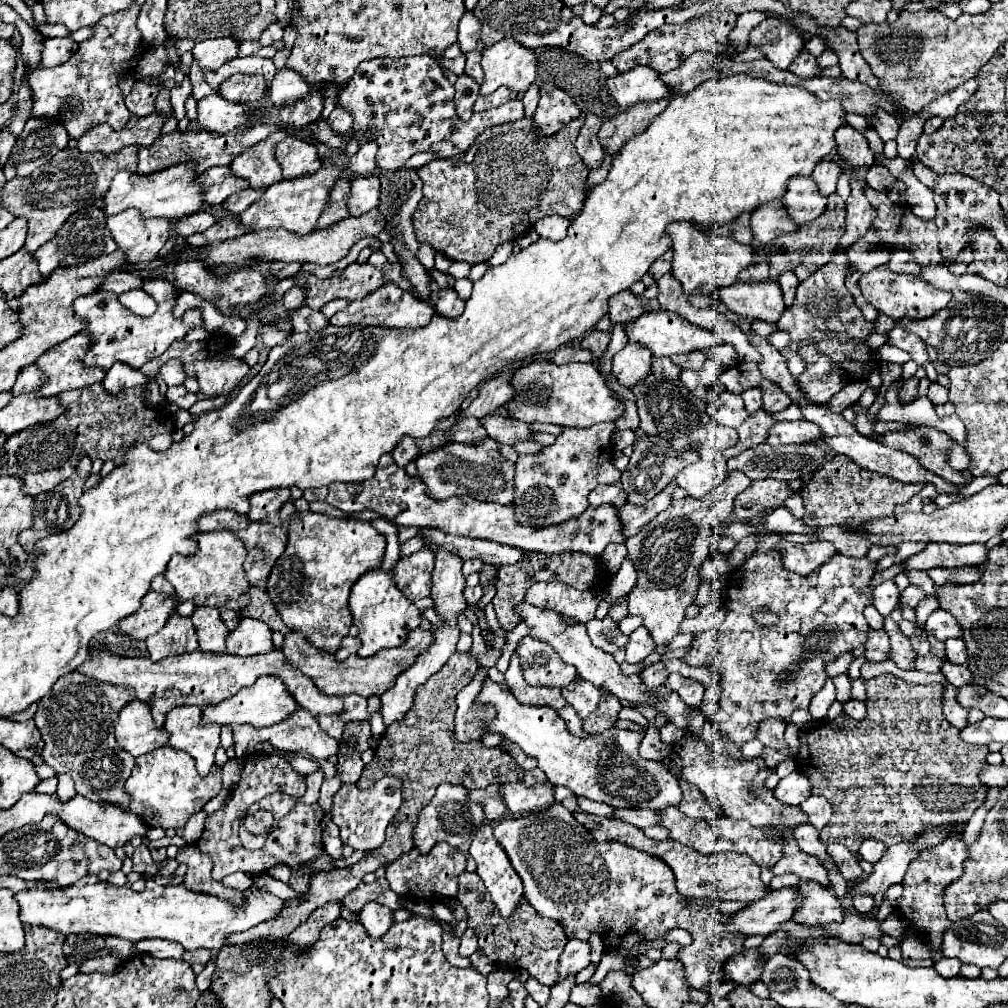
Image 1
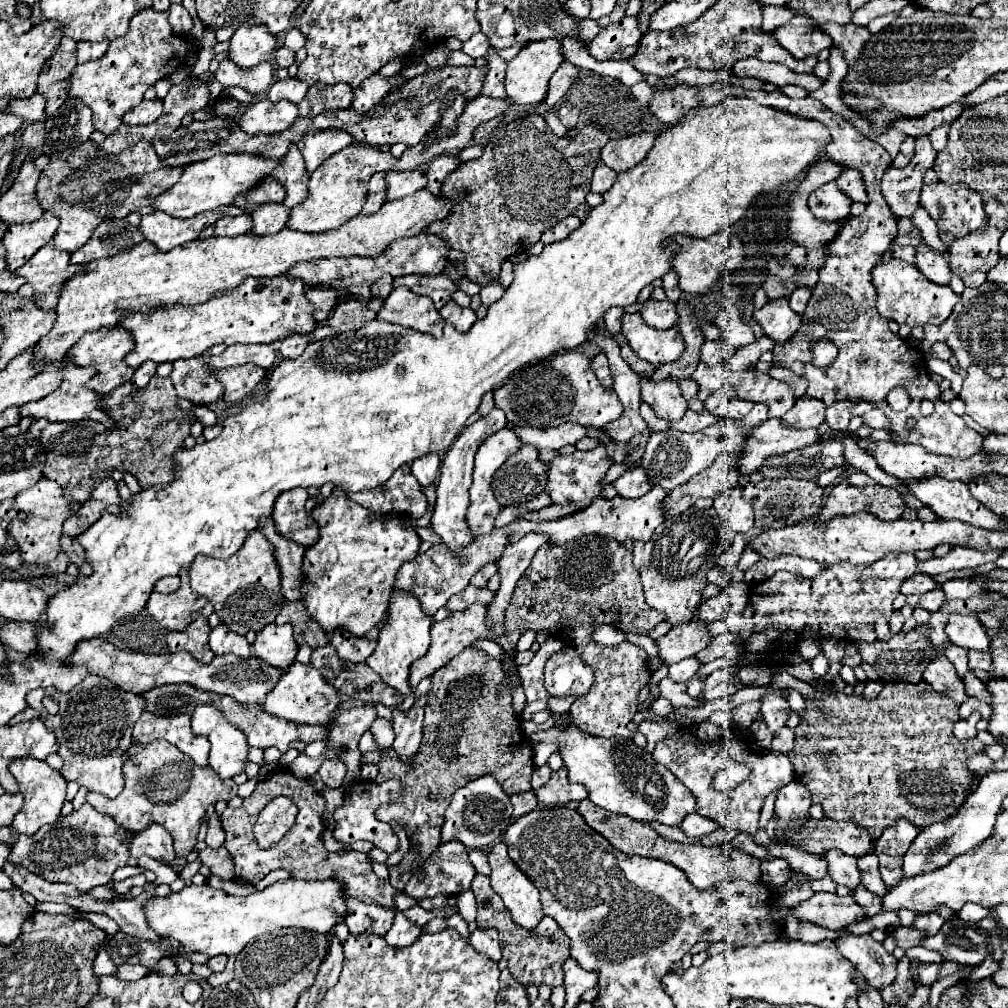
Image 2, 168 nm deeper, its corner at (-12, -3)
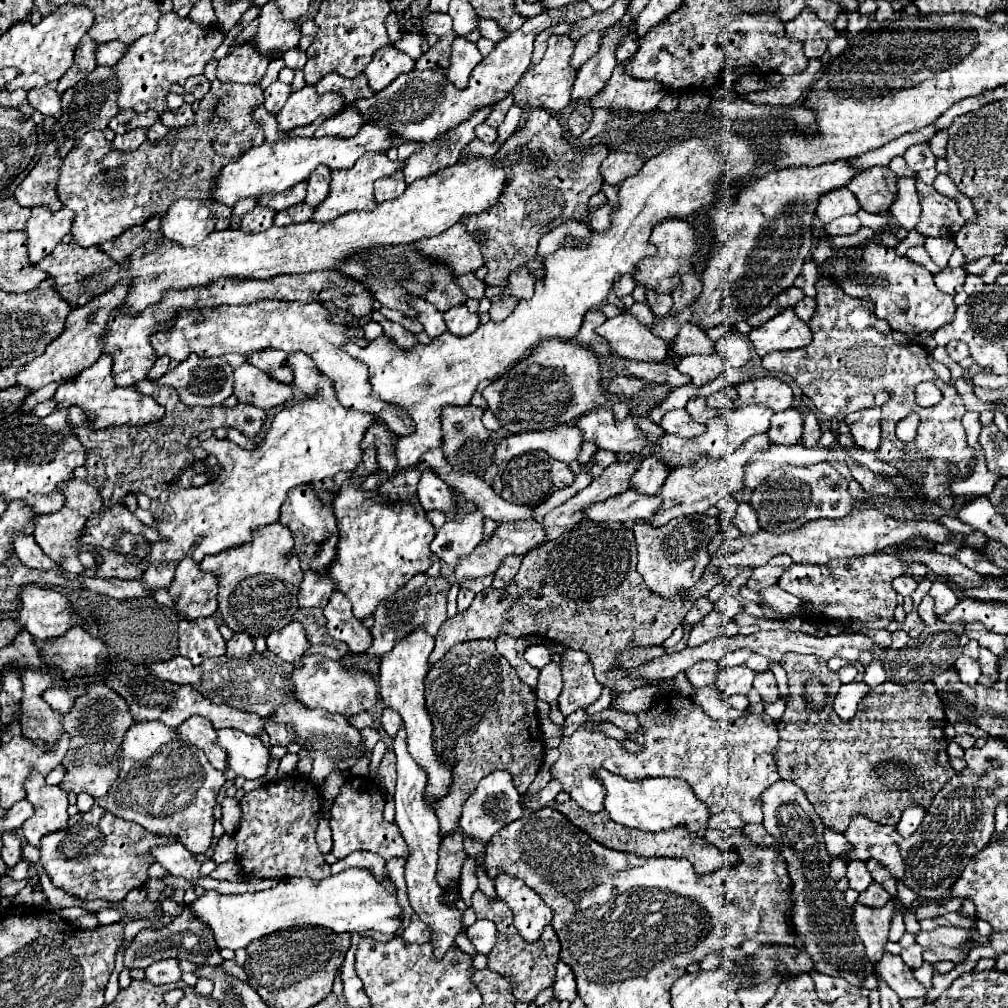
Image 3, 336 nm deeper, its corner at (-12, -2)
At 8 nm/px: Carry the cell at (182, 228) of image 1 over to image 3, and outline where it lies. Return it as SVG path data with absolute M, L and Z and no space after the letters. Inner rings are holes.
M256 206L254 210L250 210L246 216L242 218L232 218L230 228L242 228L246 232L264 232L274 224L274 216L276 212L272 212L272 208L260 208Z

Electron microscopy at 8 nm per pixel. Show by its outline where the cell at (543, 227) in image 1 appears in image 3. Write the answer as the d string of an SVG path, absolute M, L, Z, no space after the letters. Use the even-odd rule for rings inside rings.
M570 220L566 224L560 224L558 228L548 232L546 236L542 236L540 246L538 246L538 256L548 256L564 244L586 246L590 234L592 234L592 230L586 224L580 224L580 222L574 222L574 220Z

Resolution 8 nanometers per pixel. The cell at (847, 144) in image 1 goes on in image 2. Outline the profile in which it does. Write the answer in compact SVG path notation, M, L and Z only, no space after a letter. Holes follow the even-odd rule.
M712 83L708 87L698 87L698 85L674 85L674 87L658 87L654 85L654 95L648 103L648 109L666 125L676 123L682 119L682 115L698 105L716 105L722 99L730 95L746 95L756 99L762 105L782 109L806 119L818 119L826 127L830 127L832 133L832 143L826 147L828 157L838 163L846 165L850 169L858 169L862 175L862 181L868 191L868 205L866 211L858 217L852 217L846 229L842 229L840 237L828 245L828 259L824 267L820 269L820 279L814 285L812 297L808 301L808 307L802 315L802 327L796 331L796 337L792 341L786 341L784 345L776 345L772 349L774 353L774 363L780 367L786 367L794 371L796 375L804 377L808 381L808 397L822 399L826 405L832 405L834 401L840 399L870 399L876 401L878 407L890 417L890 431L896 433L896 439L902 443L916 443L922 445L924 449L940 455L950 455L950 457L972 457L974 453L980 451L982 447L982 435L970 429L962 417L954 415L948 407L948 403L936 405L934 415L926 417L926 421L918 421L918 429L906 429L906 421L912 417L920 419L920 401L934 397L938 399L940 389L936 383L932 383L928 369L926 369L926 359L920 353L920 349L912 347L908 341L900 339L900 335L892 333L886 325L886 319L880 317L876 311L876 289L872 285L872 267L878 263L880 255L888 251L892 239L898 233L896 227L896 217L890 213L882 193L880 193L880 179L884 171L890 167L892 159L886 153L886 149L862 133L858 133L846 119L840 115L832 113L828 107L824 107L820 101L814 97L804 97L804 99L792 99L784 95L782 91L746 91L742 87L734 85L724 85L724 83ZM828 337L838 345L838 359L830 367L814 367L812 357L810 357L810 345L816 339ZM894 387L904 387L910 395L910 404L903 411L894 411L888 403L886 397Z

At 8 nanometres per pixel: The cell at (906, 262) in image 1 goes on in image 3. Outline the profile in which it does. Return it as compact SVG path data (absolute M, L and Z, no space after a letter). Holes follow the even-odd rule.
M960 266L960 268L946 268L944 272L936 274L934 276L934 282L936 286L942 290L942 292L948 292L948 294L958 294L964 290L964 280L966 280L966 270Z

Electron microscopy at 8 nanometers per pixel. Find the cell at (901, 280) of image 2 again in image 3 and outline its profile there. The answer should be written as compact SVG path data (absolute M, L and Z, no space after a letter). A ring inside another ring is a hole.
M824 236L818 240L818 246L812 252L812 262L818 266L820 276L832 276L832 280L840 280L840 288L844 288L848 296L872 300L876 316L884 318L896 332L932 334L940 326L954 320L954 296L940 292L934 284L934 276L926 268L908 256L898 256L894 248L882 244L866 244L864 256L860 256L860 260L848 260L848 256L844 256L844 250L834 248L830 238Z

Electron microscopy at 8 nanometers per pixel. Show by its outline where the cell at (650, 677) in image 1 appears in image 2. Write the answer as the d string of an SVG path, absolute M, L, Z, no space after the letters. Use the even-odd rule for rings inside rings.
M686 657L684 661L670 665L668 675L678 683L686 683L692 679L692 675L698 671L698 667L700 667L700 661L696 661L696 657Z

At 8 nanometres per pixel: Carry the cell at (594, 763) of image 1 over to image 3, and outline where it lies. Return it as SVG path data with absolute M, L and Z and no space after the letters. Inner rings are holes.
M600 770L598 776L604 782L604 788L608 792L604 804L614 822L628 826L628 828L636 828L636 830L646 830L646 832L658 832L658 830L684 826L692 836L704 836L710 812L694 796L692 788L684 780L646 778L642 782L630 782L626 778L610 774L606 770Z

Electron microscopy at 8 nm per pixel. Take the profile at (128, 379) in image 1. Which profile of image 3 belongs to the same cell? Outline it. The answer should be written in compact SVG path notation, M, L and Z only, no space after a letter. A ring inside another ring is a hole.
M160 356L156 360L156 364L152 366L152 370L148 372L148 380L160 380L168 372L168 364L170 364L170 358L168 356Z

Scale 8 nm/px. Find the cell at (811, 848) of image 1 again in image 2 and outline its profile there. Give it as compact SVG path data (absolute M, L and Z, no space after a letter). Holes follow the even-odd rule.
M834 849L832 853L826 853L824 859L828 863L828 875L832 877L834 883L846 885L848 889L856 889L856 885L860 883L856 857L848 857L846 853Z

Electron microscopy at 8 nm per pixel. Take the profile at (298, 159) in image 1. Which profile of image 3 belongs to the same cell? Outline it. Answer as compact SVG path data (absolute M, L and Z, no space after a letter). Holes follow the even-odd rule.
M346 108L342 114L338 114L336 118L326 120L314 136L338 136L338 138L350 138L354 136L364 124L364 118L360 116L360 112L356 112L356 108Z

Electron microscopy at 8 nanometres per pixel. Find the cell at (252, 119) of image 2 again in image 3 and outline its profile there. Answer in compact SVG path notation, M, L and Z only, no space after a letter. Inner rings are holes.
M306 86L300 92L294 92L284 104L282 112L276 114L280 130L292 130L298 126L312 124L316 118L332 118L346 108L344 96L340 92L318 94L314 86Z

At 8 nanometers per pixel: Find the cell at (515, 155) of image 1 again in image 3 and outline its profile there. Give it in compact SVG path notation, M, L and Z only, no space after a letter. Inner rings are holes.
M530 110L528 122L524 128L518 128L502 146L502 150L496 154L494 160L498 160L498 164L502 160L508 160L506 172L508 172L508 184L498 200L496 206L488 208L482 214L476 216L466 216L462 220L462 224L466 226L468 232L486 232L488 238L484 240L484 258L486 258L486 266L488 266L488 276L486 276L486 284L488 286L506 286L508 274L520 266L528 266L532 260L536 260L536 246L538 240L550 232L552 228L564 224L566 220L576 220L586 224L588 222L588 200L590 196L594 196L596 192L600 192L602 186L602 176L600 176L600 164L602 160L608 156L608 148L604 144L596 144L596 146L574 146L570 142L566 142L562 138L562 128L558 124L558 120L554 116L550 116L546 110ZM532 152L548 152L550 162L544 168L532 168L532 160L530 154Z

